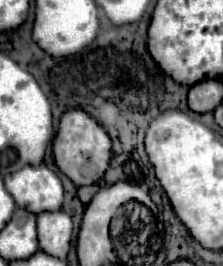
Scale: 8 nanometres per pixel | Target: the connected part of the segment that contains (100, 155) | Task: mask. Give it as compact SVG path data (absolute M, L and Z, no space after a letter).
M71 109L65 111L61 121L59 121L59 129L57 135L53 139L53 157L57 167L77 185L93 185L95 181L99 181L107 167L109 167L109 159L111 159L111 139L105 133L105 129L93 119L89 117L85 111L81 109Z

